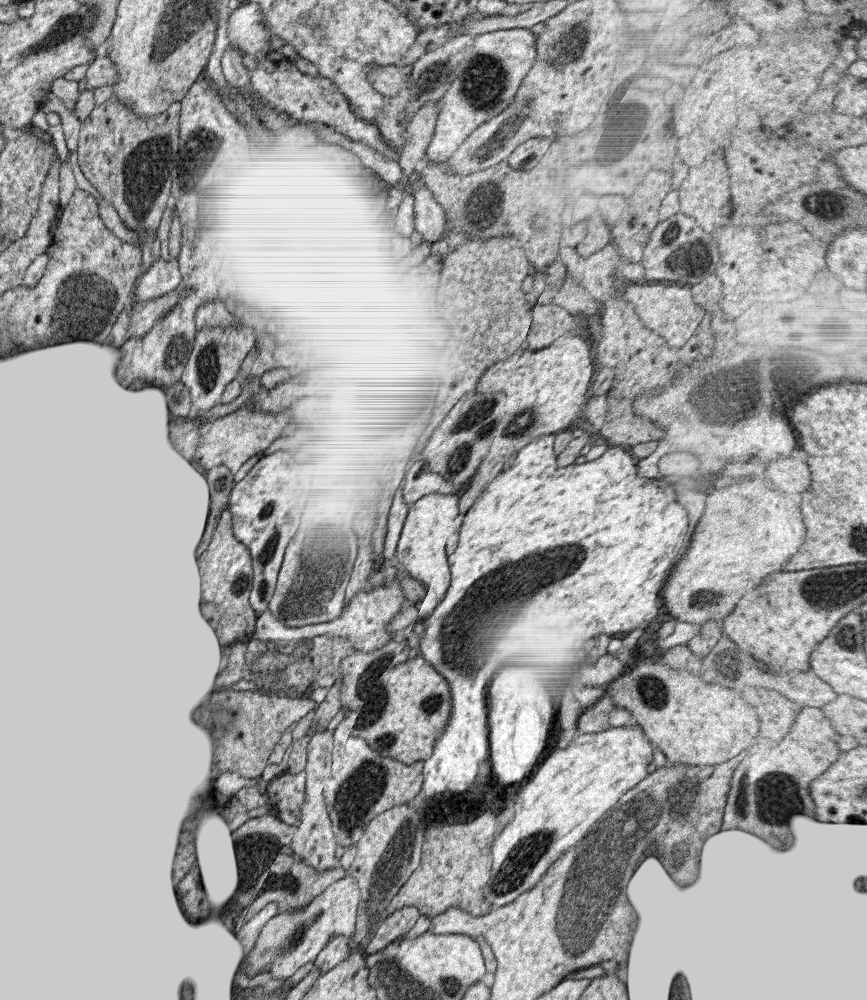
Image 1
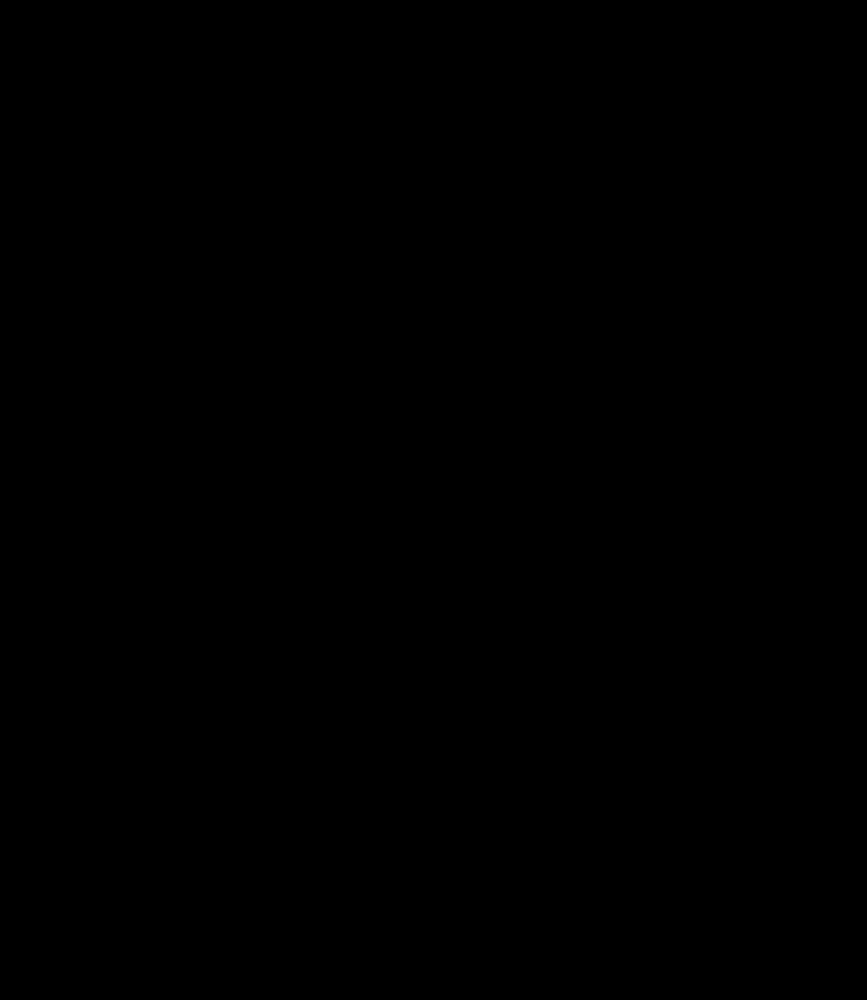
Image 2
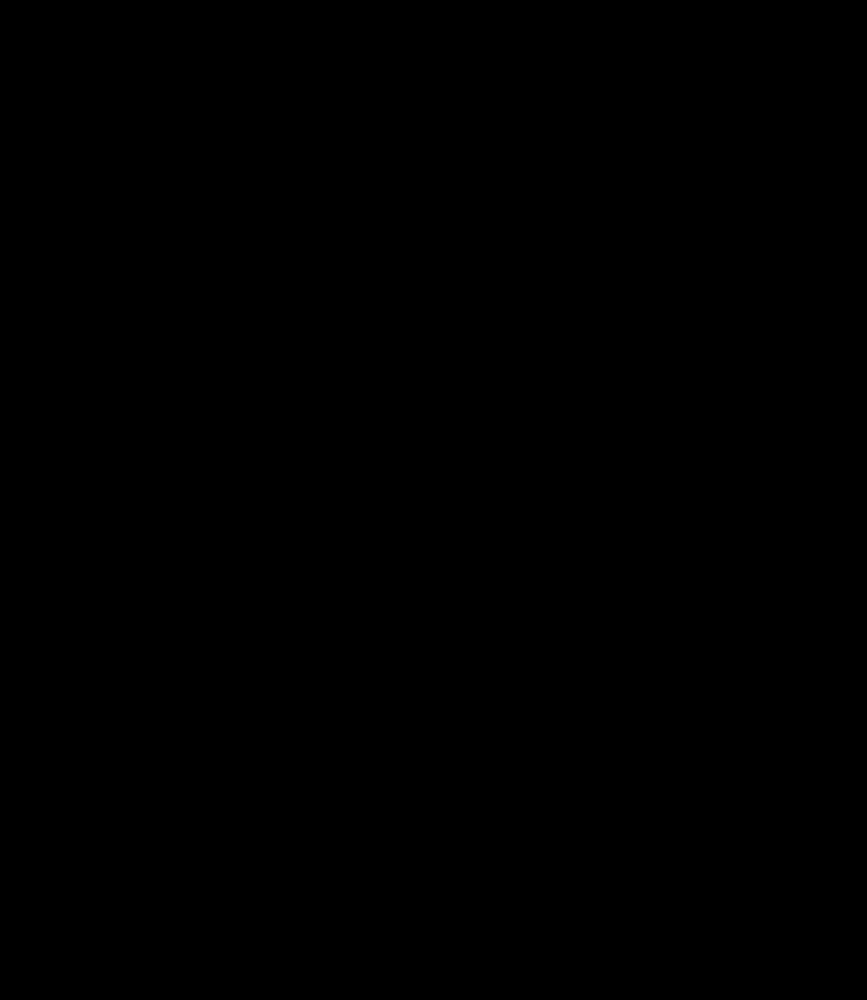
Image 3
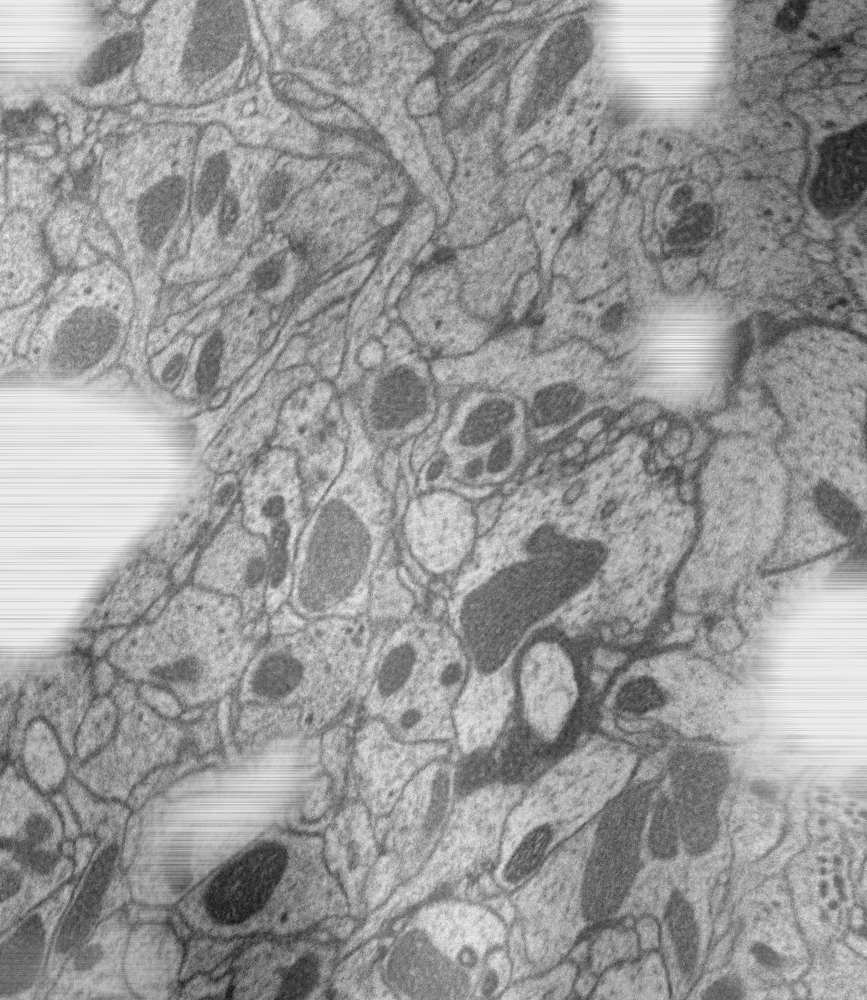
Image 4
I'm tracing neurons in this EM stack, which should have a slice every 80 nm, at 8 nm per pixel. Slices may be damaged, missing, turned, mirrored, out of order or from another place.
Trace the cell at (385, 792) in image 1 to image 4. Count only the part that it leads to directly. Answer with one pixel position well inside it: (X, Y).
(380, 764)

